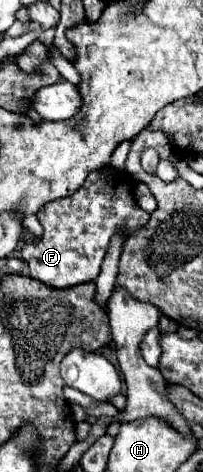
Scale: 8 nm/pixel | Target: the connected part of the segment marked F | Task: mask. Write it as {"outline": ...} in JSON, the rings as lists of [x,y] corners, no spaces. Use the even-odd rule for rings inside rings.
{"outline":[[[102,167],[90,173],[84,185],[74,191],[68,199],[58,199],[46,203],[38,213],[38,221],[44,227],[44,233],[38,241],[30,241],[22,249],[22,261],[28,267],[32,279],[42,281],[52,289],[68,289],[80,283],[90,283],[98,277],[106,247],[126,223],[126,235],[136,231],[150,217],[142,211],[132,193],[132,177],[124,171],[114,171]]]}

